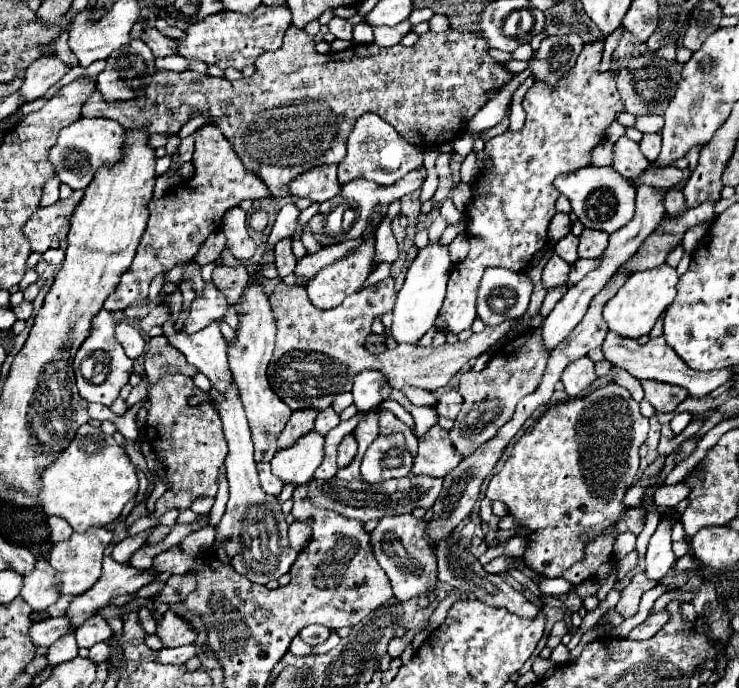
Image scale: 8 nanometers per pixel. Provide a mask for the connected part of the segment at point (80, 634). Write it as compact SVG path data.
M91 616L87 618L87 622L83 622L83 626L79 626L79 630L75 632L75 638L77 638L77 644L81 648L91 648L99 642L107 642L111 638L113 630L109 628L109 624L99 616Z

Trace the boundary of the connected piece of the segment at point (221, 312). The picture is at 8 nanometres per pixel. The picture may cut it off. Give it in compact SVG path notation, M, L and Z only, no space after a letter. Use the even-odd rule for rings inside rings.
M213 282L205 284L205 294L201 298L195 298L195 302L191 304L191 310L185 322L185 332L195 334L205 326L209 326L211 322L223 320L227 310L229 310L229 304L223 292L219 292Z

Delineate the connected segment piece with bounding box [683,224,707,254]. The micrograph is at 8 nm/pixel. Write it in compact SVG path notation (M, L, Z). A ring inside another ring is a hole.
M701 224L699 228L695 226L691 232L687 230L687 234L685 234L685 238L683 238L683 250L691 254L691 252L697 248L697 244L701 242L701 238L703 238L705 234L707 234L707 226L705 226L705 224Z

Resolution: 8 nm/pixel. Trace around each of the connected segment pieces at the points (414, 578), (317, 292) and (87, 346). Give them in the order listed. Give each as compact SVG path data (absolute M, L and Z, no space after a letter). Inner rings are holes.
M401 514L401 516L381 518L379 526L371 532L375 558L389 576L389 582L393 586L393 596L399 602L427 594L437 586L435 546L431 546L431 540L425 536L425 530L427 530L427 520L415 518L413 514Z
M375 232L363 234L363 246L349 252L347 258L333 262L325 270L321 270L311 282L307 282L309 300L317 308L335 308L349 294L357 292L367 276L373 270L373 254L375 254Z
M101 310L95 316L91 334L83 342L83 346L79 348L79 352L75 356L73 370L75 370L77 388L79 388L81 398L85 398L87 402L99 402L99 404L105 404L105 406L111 406L117 400L121 388L129 382L129 376L133 372L133 360L127 358L123 346L115 338L115 318L113 318L111 312ZM83 364L91 364L91 366L87 366L87 368L91 368L89 374L83 374Z

